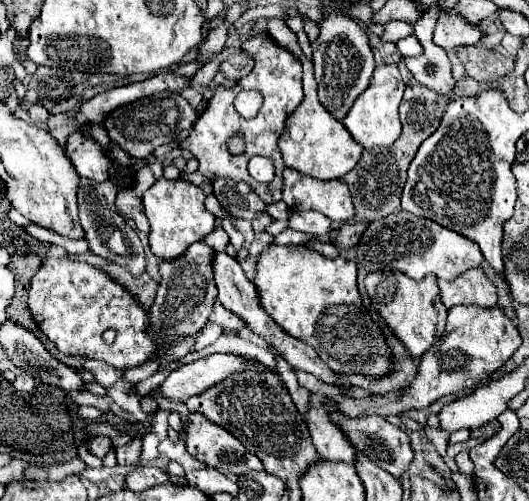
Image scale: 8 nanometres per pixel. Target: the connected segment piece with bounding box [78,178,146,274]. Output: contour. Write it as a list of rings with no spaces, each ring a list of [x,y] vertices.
[[[80,178],[78,212],[80,212],[80,224],[84,228],[84,238],[94,254],[100,254],[120,266],[128,266],[132,274],[142,274],[146,270],[144,250],[138,234],[130,226],[126,226],[124,218],[116,212],[116,194],[118,188],[110,180],[94,182],[92,178]]]

